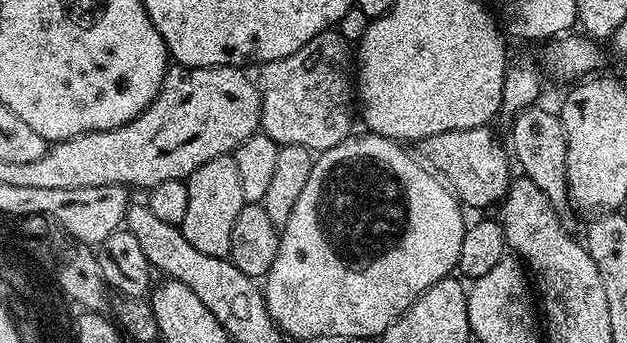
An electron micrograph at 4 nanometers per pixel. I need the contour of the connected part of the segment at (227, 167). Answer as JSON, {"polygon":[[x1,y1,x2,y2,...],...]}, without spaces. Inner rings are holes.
{"polygon":[[232,155,217,156,185,179,189,188,189,204,181,227,185,240,205,252,205,256,228,257,233,244,233,220,245,205,241,196,241,179]]}

